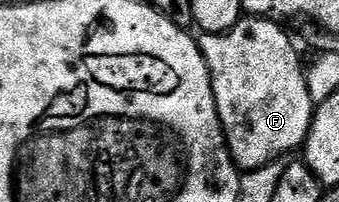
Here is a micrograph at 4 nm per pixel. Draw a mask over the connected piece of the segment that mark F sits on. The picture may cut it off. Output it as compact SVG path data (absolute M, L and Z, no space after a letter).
M244 18L227 32L198 37L199 48L203 51L211 75L215 105L223 127L223 137L227 140L227 149L236 165L243 170L265 166L270 160L280 159L287 154L283 152L291 152L295 147L296 151L306 141L317 107L309 94L305 64L299 61L294 42L279 28L282 27L274 20Z

